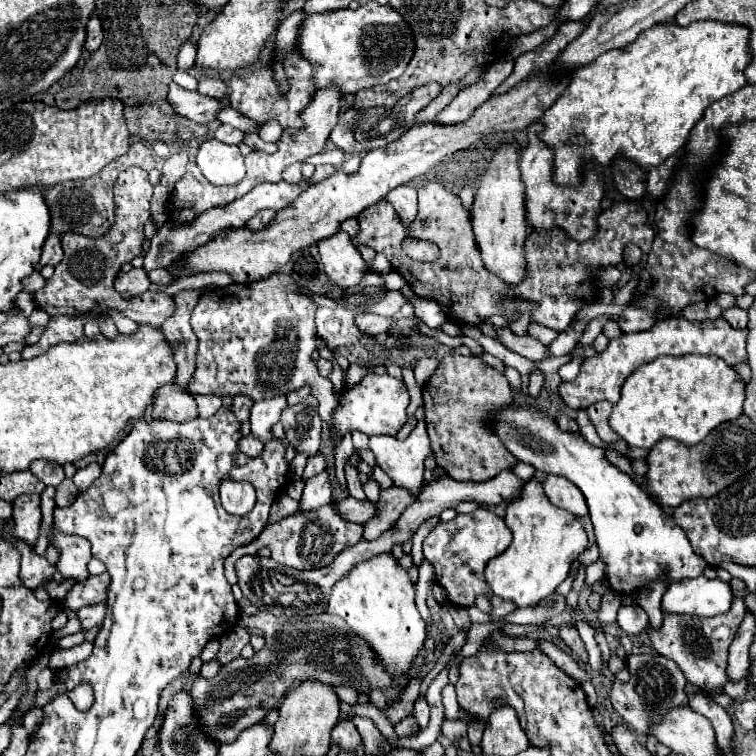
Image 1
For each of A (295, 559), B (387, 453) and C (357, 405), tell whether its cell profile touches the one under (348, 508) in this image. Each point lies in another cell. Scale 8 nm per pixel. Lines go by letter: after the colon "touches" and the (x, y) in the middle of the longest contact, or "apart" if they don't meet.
A: touches (344, 518)
B: apart
C: apart

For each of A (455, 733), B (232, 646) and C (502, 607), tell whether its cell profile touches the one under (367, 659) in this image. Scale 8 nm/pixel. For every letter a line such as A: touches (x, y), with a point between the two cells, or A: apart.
A: apart
B: touches (231, 661)
C: apart

